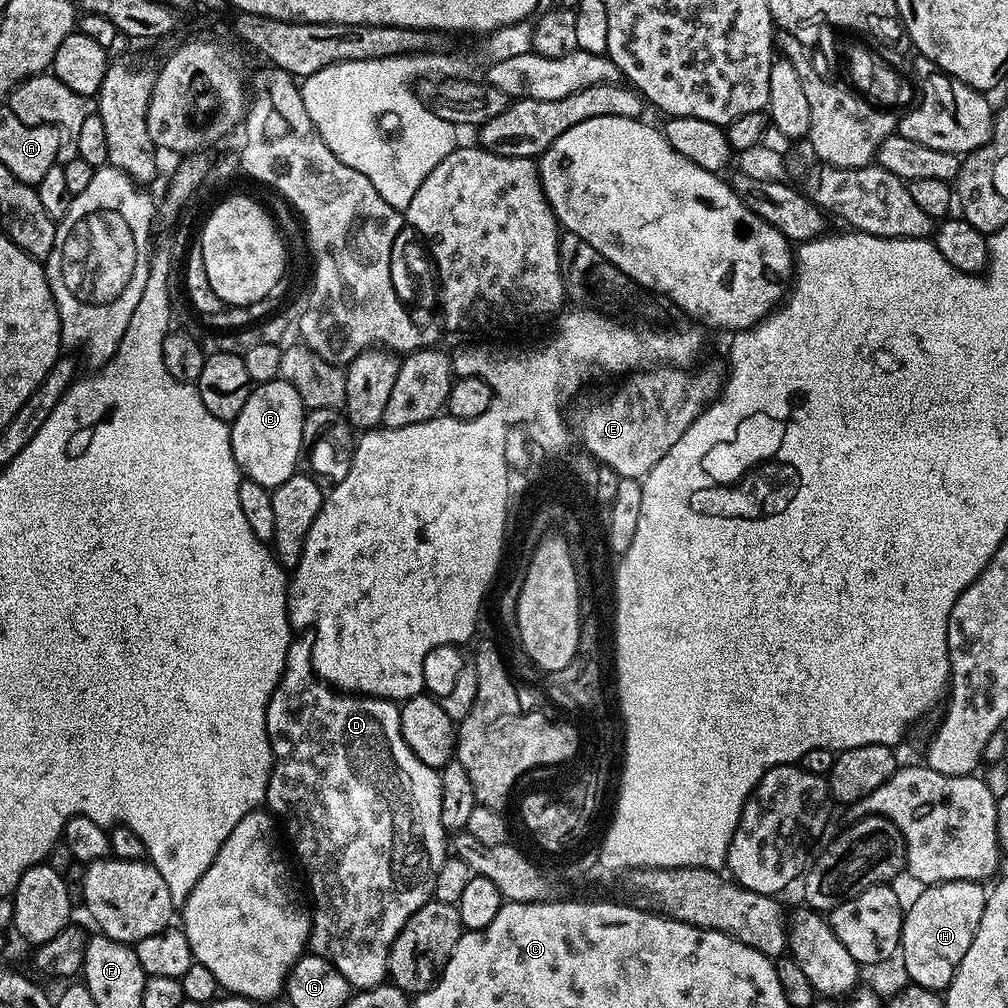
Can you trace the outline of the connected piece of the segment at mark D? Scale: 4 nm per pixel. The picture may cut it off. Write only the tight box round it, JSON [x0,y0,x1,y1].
[266,634,446,989]

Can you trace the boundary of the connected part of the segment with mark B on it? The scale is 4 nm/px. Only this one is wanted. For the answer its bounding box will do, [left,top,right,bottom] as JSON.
[230,378,306,490]

